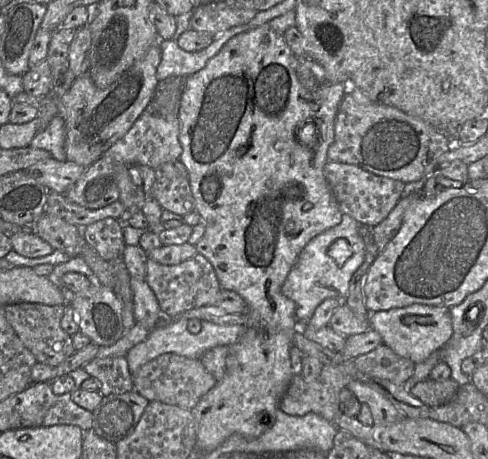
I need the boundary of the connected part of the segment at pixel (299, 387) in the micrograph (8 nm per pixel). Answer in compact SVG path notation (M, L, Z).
M323 365L319 378L313 382L305 381L300 373L294 374L279 408L292 416L314 412L334 423L340 392L352 380L349 374L331 365Z

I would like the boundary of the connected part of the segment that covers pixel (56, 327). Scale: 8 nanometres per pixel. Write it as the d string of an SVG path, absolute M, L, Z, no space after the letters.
M17 303L4 306L5 317L23 345L35 356L37 362L56 367L76 350L71 336L61 327L65 304L48 306L38 303Z

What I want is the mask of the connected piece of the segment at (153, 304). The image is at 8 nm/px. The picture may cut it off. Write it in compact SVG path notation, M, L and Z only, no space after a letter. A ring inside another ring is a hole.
M131 277L135 322L142 324L149 330L157 327L161 309L157 298L145 280Z

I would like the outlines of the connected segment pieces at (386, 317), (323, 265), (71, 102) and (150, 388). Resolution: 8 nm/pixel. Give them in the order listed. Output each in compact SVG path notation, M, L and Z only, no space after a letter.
M412 304L407 307L377 311L370 313L369 324L371 329L381 335L383 344L415 364L425 360L432 352L441 349L453 334L450 309L442 306Z
M343 214L338 225L314 237L299 254L282 286L282 293L296 305L299 325L306 325L317 306L325 299L338 298L345 301L351 277L365 259L362 227L367 226L362 226L350 215Z
M159 40L107 88L98 88L90 75L84 72L64 95L57 98L57 116L65 121L67 161L89 167L129 131L154 96L159 83L156 72L160 61Z
M165 353L142 365L132 375L133 388L149 402L158 401L193 409L200 399L217 383L199 359L190 359L175 353Z

